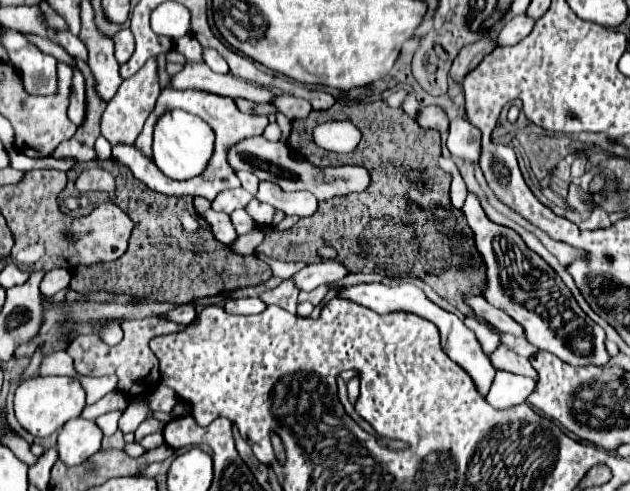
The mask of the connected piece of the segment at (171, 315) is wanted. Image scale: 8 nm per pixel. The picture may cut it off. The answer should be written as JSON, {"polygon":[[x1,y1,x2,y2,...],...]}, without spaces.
{"polygon":[[193,303,179,305,179,307,175,307,173,311,169,311,165,317,167,317,167,319,171,319,171,321,175,321,175,323,189,325,189,321,193,321,193,319,195,319,195,305,193,305]]}

